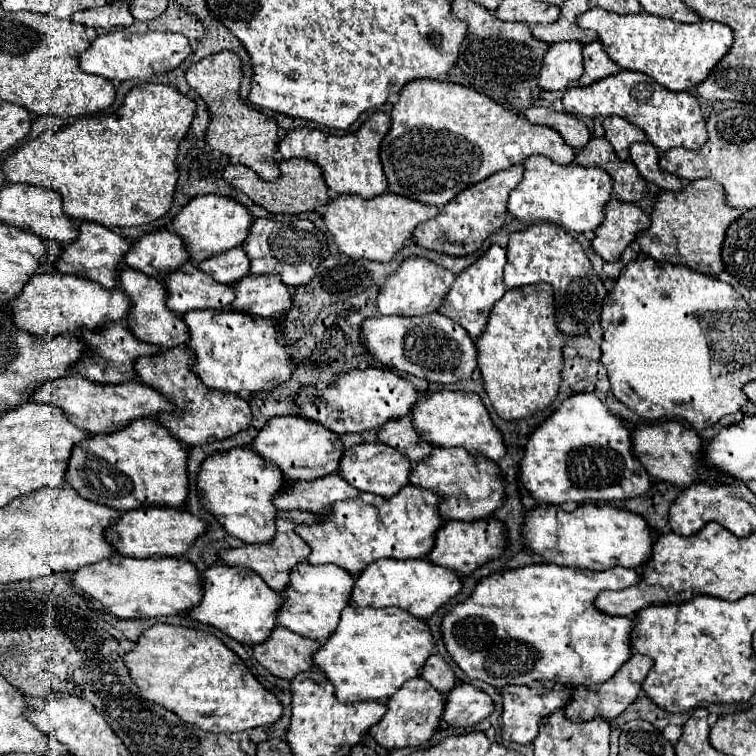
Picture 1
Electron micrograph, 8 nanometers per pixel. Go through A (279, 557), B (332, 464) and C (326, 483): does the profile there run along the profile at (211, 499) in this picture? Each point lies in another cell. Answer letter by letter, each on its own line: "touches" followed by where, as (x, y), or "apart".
A: touches (272, 536)
B: touches (268, 461)
C: touches (275, 495)

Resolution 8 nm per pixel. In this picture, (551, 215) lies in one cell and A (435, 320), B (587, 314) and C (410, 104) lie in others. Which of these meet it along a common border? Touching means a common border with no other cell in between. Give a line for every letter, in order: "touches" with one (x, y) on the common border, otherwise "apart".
A: apart
B: touches (555, 224)
C: touches (548, 159)

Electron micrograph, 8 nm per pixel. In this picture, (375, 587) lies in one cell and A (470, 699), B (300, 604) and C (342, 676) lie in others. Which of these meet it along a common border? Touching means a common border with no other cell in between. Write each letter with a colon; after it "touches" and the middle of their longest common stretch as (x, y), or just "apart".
A: apart
B: touches (351, 591)
C: touches (388, 606)

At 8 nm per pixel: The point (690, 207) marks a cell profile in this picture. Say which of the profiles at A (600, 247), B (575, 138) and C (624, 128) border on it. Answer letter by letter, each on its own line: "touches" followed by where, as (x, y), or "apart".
A: touches (644, 230)
B: apart
C: apart

